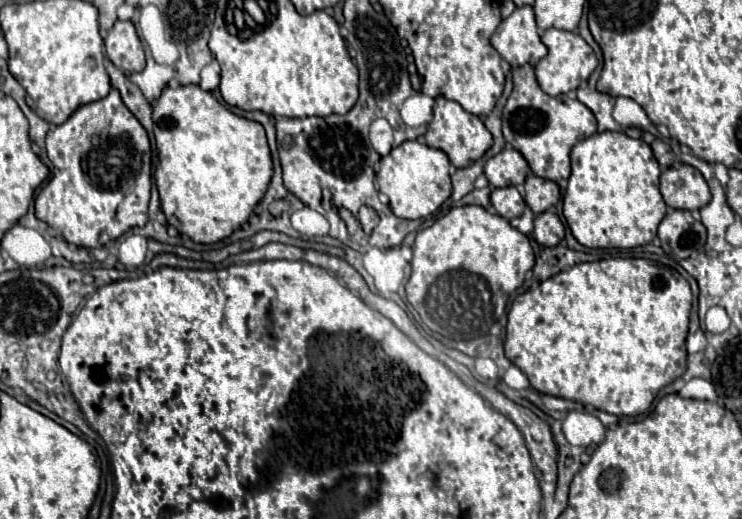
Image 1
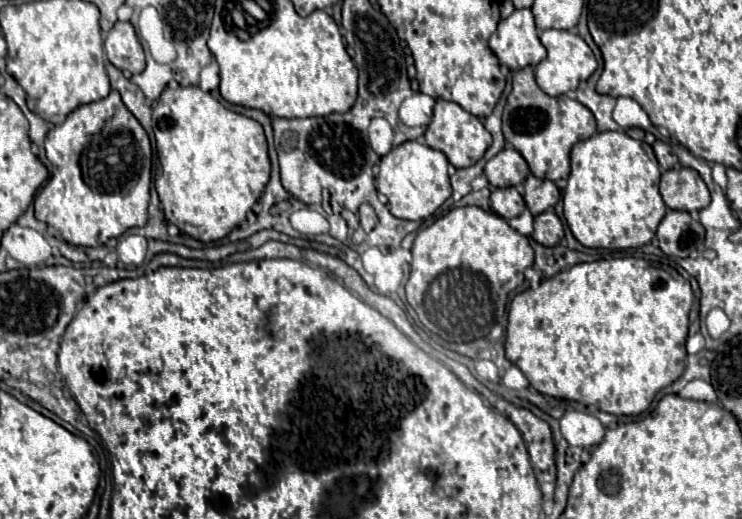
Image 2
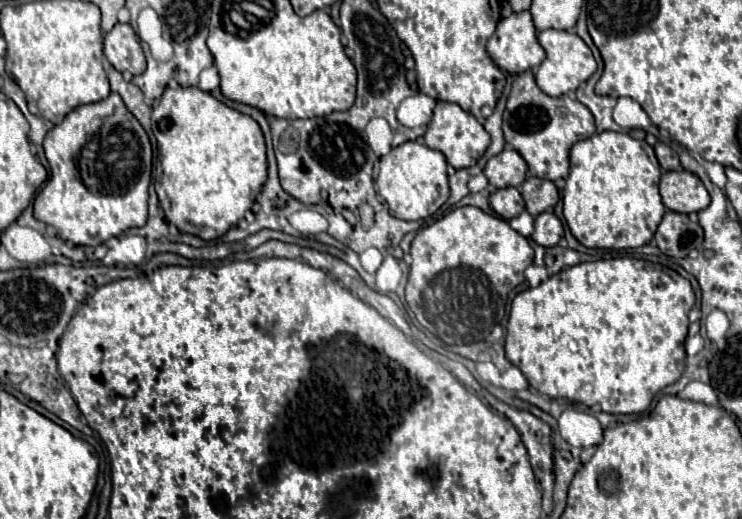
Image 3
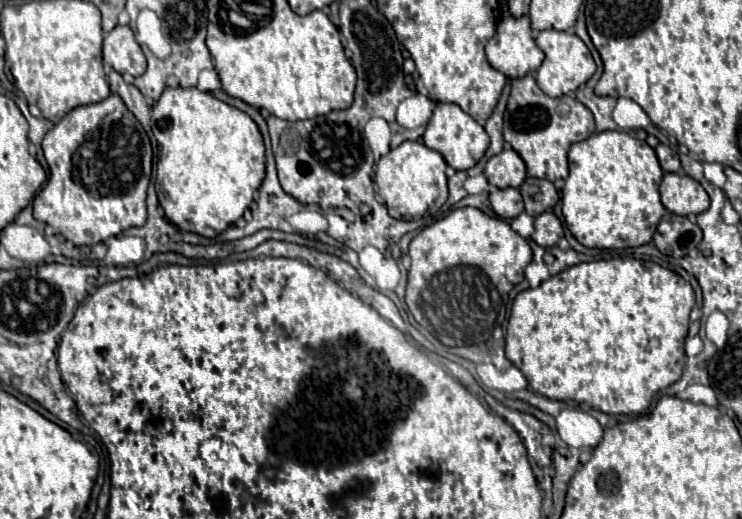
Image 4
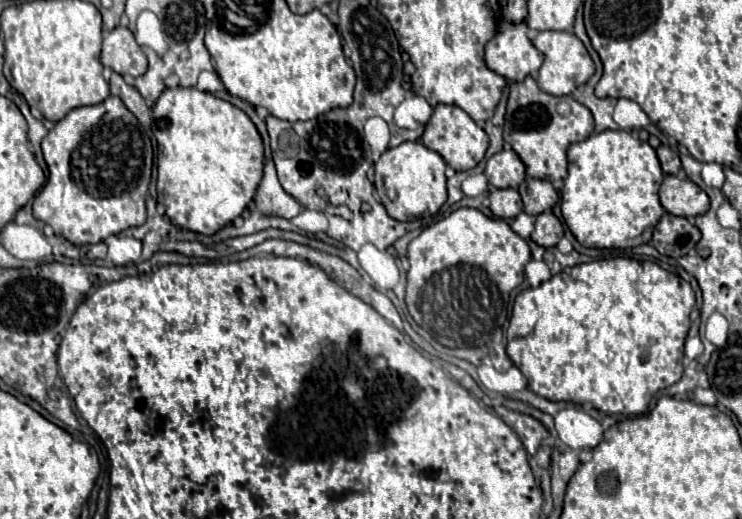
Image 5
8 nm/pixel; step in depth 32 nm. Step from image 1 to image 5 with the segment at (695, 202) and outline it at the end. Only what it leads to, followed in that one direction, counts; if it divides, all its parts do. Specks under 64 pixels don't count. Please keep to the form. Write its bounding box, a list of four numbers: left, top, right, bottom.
[660,176,710,218]

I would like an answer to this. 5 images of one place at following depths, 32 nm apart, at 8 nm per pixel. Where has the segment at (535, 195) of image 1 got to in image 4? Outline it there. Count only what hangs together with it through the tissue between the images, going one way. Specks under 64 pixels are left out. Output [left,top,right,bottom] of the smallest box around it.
[520,176,560,216]

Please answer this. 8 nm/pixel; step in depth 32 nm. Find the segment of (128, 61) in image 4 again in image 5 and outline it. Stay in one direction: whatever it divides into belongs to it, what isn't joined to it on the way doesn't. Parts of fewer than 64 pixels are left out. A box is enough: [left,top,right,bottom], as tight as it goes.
[100,26,148,78]

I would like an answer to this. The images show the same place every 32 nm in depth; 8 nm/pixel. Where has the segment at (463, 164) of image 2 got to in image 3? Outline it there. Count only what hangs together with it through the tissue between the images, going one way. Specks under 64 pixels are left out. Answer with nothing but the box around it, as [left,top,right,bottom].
[424,102,490,170]

